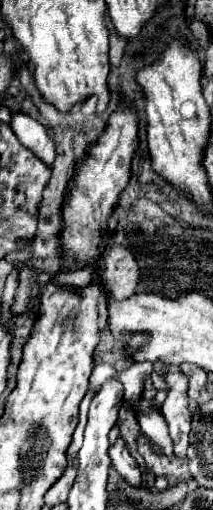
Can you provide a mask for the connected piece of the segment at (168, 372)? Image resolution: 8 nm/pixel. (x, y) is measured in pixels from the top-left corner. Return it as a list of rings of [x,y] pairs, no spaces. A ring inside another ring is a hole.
[[[157,361],[155,373],[167,383],[167,399],[161,405],[161,413],[169,425],[169,435],[173,439],[173,453],[177,457],[185,457],[189,447],[189,431],[191,431],[191,411],[187,399],[187,377],[181,373],[179,367],[169,365],[165,361]]]

